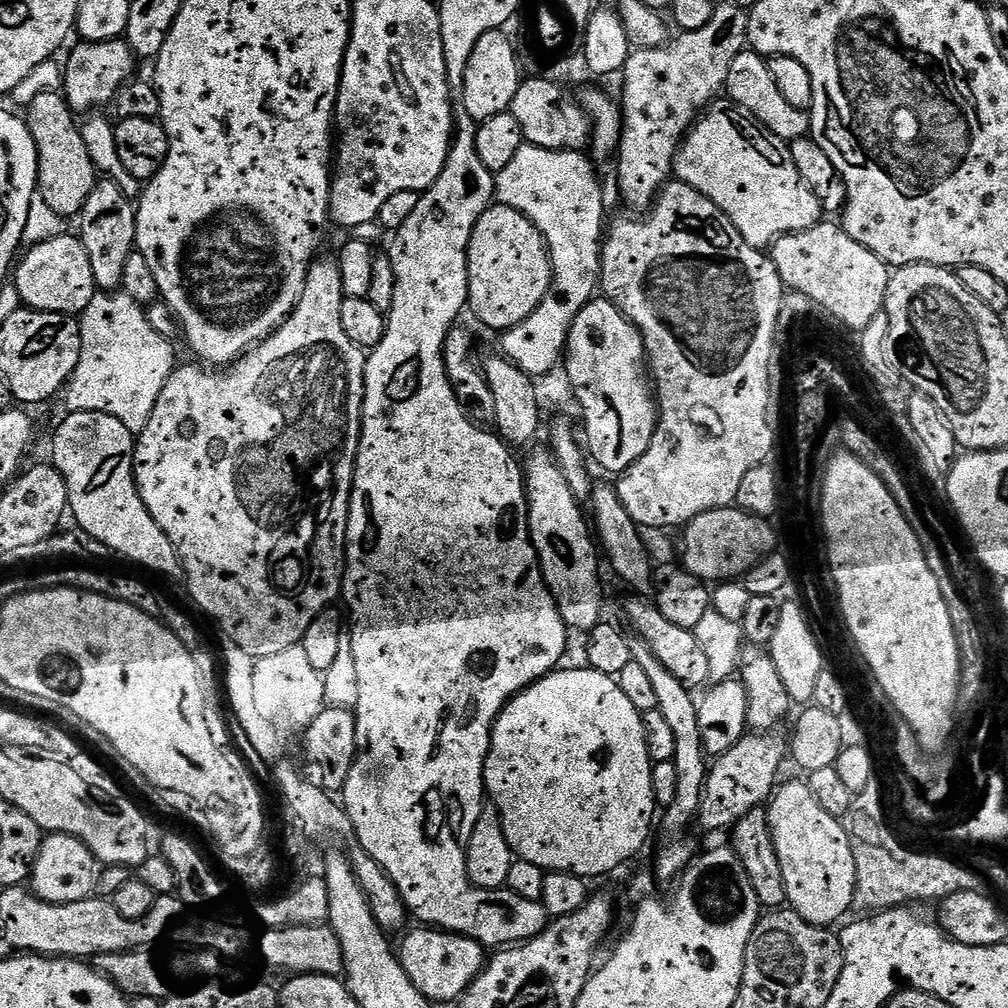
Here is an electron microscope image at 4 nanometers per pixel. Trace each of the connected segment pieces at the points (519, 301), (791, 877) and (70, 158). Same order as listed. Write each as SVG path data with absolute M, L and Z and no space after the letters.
M493 203L478 218L468 243L468 302L467 307L488 328L503 330L513 328L522 323L546 298L548 288L552 284L552 257L548 255L540 231L529 222L518 210L508 208L504 204Z
M807 783L783 784L775 789L766 811L774 850L782 866L787 907L808 924L828 928L835 920L843 921L848 907L853 907L856 898L854 854L843 823L818 806L818 798L814 798Z
M47 92L38 94L38 98L34 98L34 102L26 106L26 112L28 112L26 123L34 138L34 146L38 150L38 178L36 179L38 195L44 199L46 206L50 206L50 210L54 210L54 214L65 218L79 217L80 212L86 206L86 198L90 198L98 182L98 173L90 158L90 150L86 150L86 142L82 142L80 124L72 107L68 105L68 101L60 92Z

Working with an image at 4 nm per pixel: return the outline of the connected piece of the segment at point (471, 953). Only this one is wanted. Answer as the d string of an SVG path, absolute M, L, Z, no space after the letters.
M431 926L415 927L409 927L399 937L400 944L398 940L400 964L406 970L410 982L414 982L417 990L437 1005L448 1004L451 1000L452 1003L459 1001L466 989L476 980L476 975L484 969L485 945L481 941L471 940L468 936L457 936L455 932L445 932Z

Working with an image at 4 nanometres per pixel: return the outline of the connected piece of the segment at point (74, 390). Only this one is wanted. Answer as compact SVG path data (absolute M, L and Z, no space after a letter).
M123 290L115 292L97 291L96 297L90 302L90 306L86 306L83 312L79 313L80 321L80 357L78 358L78 366L72 371L72 379L68 381L63 389L65 409L68 412L101 412L102 414L110 414L114 418L118 418L118 422L122 422L122 426L126 426L126 430L130 430L133 434L138 434L146 426L146 422L150 418L150 414L154 410L154 402L158 400L158 394L162 392L162 386L166 384L166 378L170 378L173 368L177 367L176 352L173 341L162 338L162 334L157 334L150 327L147 311L138 303L134 302L134 298L130 298Z

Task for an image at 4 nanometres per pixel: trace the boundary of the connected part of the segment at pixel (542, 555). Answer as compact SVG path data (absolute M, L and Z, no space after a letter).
M547 447L535 448L522 464L528 498L528 535L540 559L546 586L556 599L565 624L569 629L577 628L581 634L587 634L601 623L600 615L604 612L604 588L600 585L600 564L596 561L598 546L585 509L584 512L580 509L581 501L570 490L566 474L556 465L556 457Z

